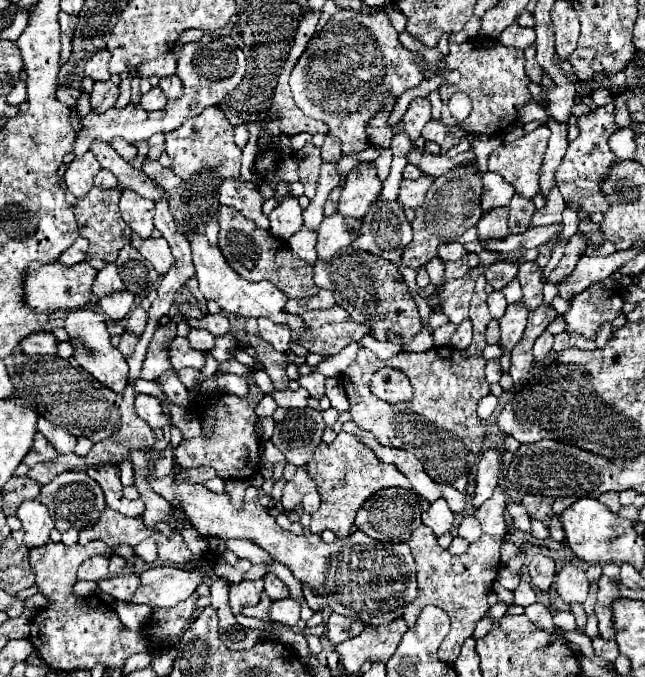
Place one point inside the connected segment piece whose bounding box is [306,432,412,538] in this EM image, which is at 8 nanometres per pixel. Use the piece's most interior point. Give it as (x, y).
(347, 472)

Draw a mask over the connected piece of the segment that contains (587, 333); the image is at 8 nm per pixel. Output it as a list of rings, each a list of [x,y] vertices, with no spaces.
[[[596,282],[572,298],[570,310],[562,318],[568,326],[568,332],[580,334],[588,340],[596,340],[598,328],[620,316],[622,306],[622,290],[610,290],[604,284]]]

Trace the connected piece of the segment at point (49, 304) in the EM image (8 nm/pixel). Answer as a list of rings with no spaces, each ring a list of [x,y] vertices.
[[[58,260],[50,264],[30,262],[22,276],[24,300],[38,314],[52,314],[58,310],[78,310],[90,302],[90,288],[94,284],[94,278],[96,278],[96,270],[92,270],[92,266],[86,262],[74,264],[70,268],[60,264]]]

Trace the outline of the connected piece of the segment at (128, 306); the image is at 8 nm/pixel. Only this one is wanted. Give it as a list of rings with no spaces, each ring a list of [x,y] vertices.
[[[122,290],[122,292],[112,292],[108,296],[102,296],[100,300],[100,308],[102,312],[112,318],[112,320],[124,320],[130,310],[132,310],[132,304],[134,304],[134,294],[128,292],[128,290]]]

